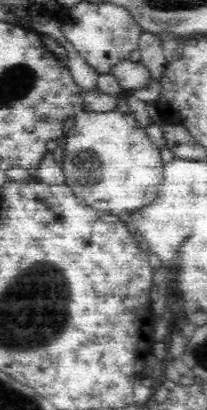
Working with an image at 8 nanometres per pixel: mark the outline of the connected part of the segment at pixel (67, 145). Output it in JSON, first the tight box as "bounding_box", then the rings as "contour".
{"bounding_box":[61,110,165,215],"contour":[[[83,110],[80,111],[79,114],[75,115],[75,123],[72,127],[67,129],[67,135],[62,136],[62,143],[65,150],[65,155],[63,155],[63,165],[61,165],[63,181],[66,187],[69,187],[70,191],[73,192],[73,195],[77,197],[77,199],[81,200],[81,203],[89,206],[90,208],[96,209],[98,212],[103,212],[104,214],[111,215],[120,215],[123,211],[135,211],[135,209],[139,209],[139,207],[143,207],[143,205],[149,205],[155,196],[157,195],[158,185],[161,183],[162,171],[161,167],[163,167],[164,161],[157,161],[159,159],[159,153],[165,153],[164,151],[157,151],[157,147],[151,142],[151,139],[145,133],[145,127],[142,126],[133,114],[119,112],[119,110],[111,110],[111,111],[89,111],[85,112]]]}

